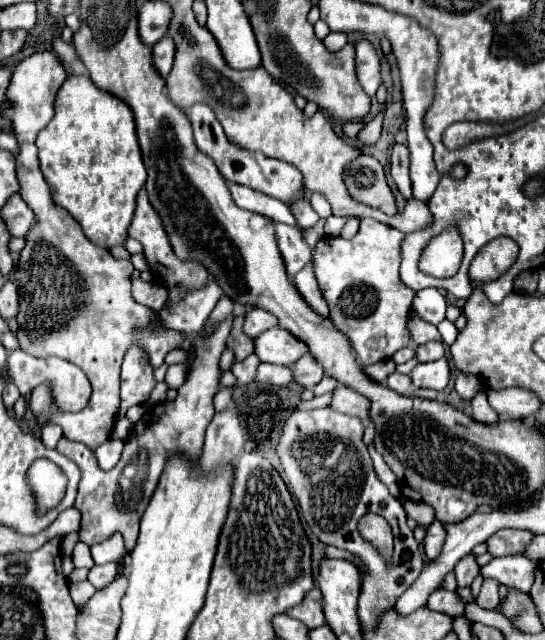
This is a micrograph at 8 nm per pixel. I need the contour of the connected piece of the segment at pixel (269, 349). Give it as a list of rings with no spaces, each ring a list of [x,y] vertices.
[[[278,326],[254,338],[254,348],[254,354],[260,358],[260,362],[272,362],[280,366],[292,366],[300,356],[308,352],[308,348],[300,340],[292,338]]]

